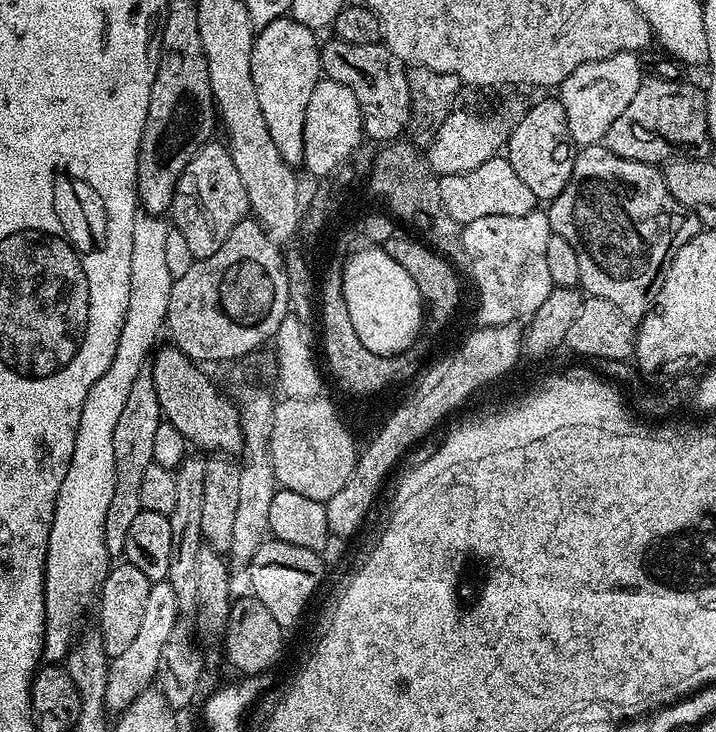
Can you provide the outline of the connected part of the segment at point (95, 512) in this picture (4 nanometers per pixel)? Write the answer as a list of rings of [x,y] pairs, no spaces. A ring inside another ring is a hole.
[[[140,218],[134,226],[134,246],[130,254],[130,306],[126,310],[126,318],[122,322],[122,330],[118,338],[118,346],[114,350],[114,358],[110,366],[94,386],[90,386],[90,394],[86,394],[86,402],[82,406],[82,418],[78,422],[74,454],[70,462],[70,470],[66,470],[66,478],[62,478],[60,492],[56,495],[56,509],[52,519],[52,529],[48,539],[48,553],[44,567],[44,651],[49,661],[60,662],[65,659],[74,644],[77,635],[76,623],[80,620],[80,611],[88,604],[88,599],[97,595],[98,589],[110,567],[110,557],[104,545],[104,523],[106,510],[110,510],[110,498],[114,498],[114,426],[122,415],[122,405],[130,395],[130,386],[134,386],[137,377],[145,369],[146,361],[153,351],[152,339],[161,331],[165,331],[168,323],[168,307],[170,306],[170,290],[173,278],[166,266],[166,236],[170,224],[164,218]]]

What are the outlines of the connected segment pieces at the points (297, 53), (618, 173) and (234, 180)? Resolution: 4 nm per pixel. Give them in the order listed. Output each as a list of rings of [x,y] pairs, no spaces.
[[[281,18],[259,29],[252,41],[250,74],[254,78],[254,90],[258,94],[258,106],[262,106],[262,118],[266,118],[270,138],[274,138],[274,146],[278,146],[278,154],[282,154],[287,164],[293,166],[303,165],[306,106],[310,106],[310,94],[314,94],[316,83],[322,79],[321,45],[318,40],[316,44],[316,36],[317,33],[313,29],[302,26],[296,20]]]
[[[603,143],[583,145],[575,153],[566,186],[551,200],[546,211],[553,233],[566,238],[574,246],[574,254],[578,254],[579,287],[588,296],[610,302],[627,320],[643,320],[652,308],[654,289],[666,261],[650,260],[650,240],[640,240],[640,162],[618,158]]]
[[[209,142],[194,154],[194,158],[184,167],[180,180],[176,183],[176,197],[172,199],[171,215],[176,215],[175,224],[182,229],[186,242],[190,248],[190,254],[196,260],[205,260],[214,255],[226,242],[226,238],[249,215],[248,188],[242,180],[242,174],[238,172],[232,161],[232,153],[223,143]]]

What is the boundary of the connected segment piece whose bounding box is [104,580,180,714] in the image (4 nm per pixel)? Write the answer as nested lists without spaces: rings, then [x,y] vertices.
[[[155,581],[146,598],[146,610],[142,614],[142,623],[138,625],[137,636],[131,640],[130,646],[126,646],[126,650],[122,650],[122,654],[111,657],[104,698],[104,705],[109,713],[125,712],[141,694],[149,691],[151,684],[148,683],[155,678],[159,668],[161,671],[164,648],[173,639],[175,632],[172,631],[176,628],[179,613],[174,590],[168,581]]]

